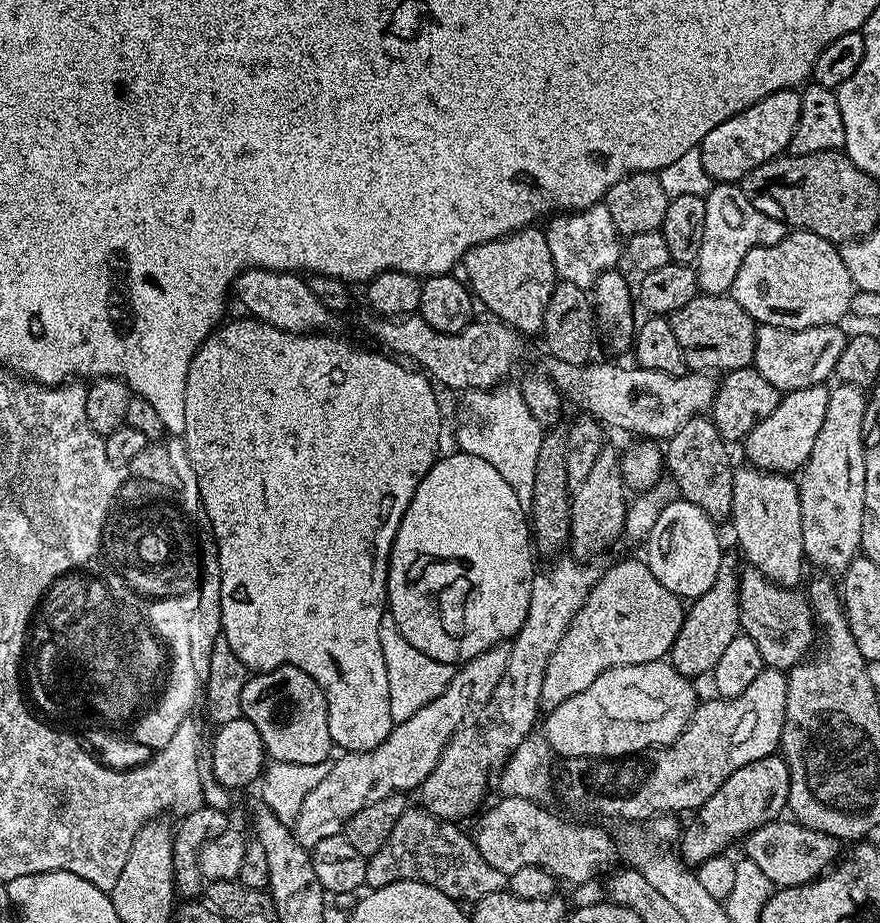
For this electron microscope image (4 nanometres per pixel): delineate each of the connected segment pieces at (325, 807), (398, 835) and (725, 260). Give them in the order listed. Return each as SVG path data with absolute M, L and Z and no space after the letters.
M507 643L495 644L490 650L464 661L458 670L453 671L450 686L434 698L418 714L399 721L392 733L378 746L365 752L344 752L332 760L330 774L319 782L306 800L294 821L296 840L304 848L311 850L322 838L330 838L343 833L344 823L358 810L378 798L386 798L395 792L405 794L419 789L425 778L434 770L442 750L450 738L469 719L468 707L479 706L498 690L502 674L506 672L506 662L510 658L510 647Z
M409 806L402 818L398 818L398 826L390 830L390 838L382 842L382 850L367 857L365 885L374 889L413 880L434 886L434 890L457 902L475 902L486 897L486 894L504 890L504 872L494 870L494 866L490 866L490 862L478 854L475 839L460 828L463 827L459 823L440 820L419 806Z
M720 182L704 197L706 226L702 226L702 250L698 250L695 262L696 287L701 293L722 296L731 293L734 278L738 278L738 266L750 254L750 250L776 244L786 235L786 224L775 215L767 216L752 205L753 197L736 182Z

